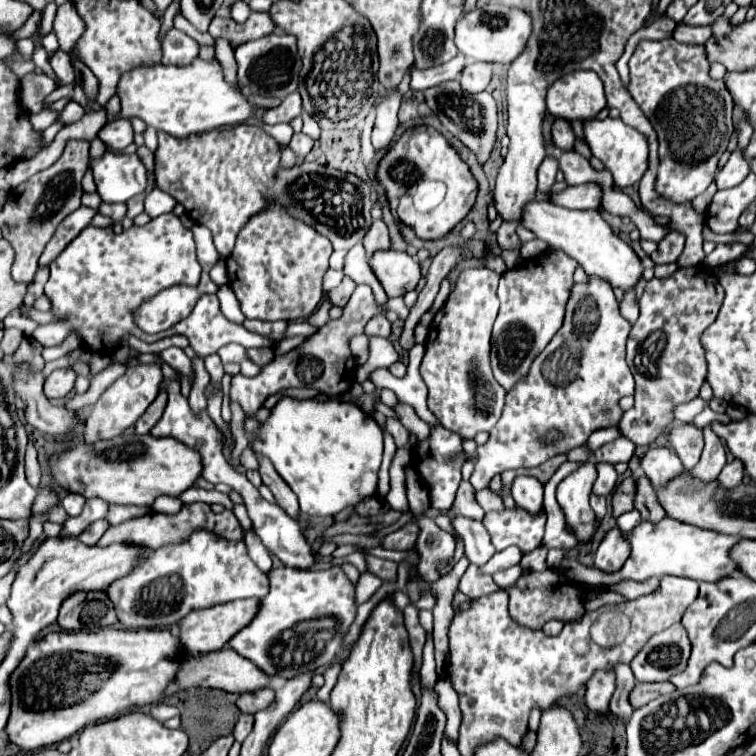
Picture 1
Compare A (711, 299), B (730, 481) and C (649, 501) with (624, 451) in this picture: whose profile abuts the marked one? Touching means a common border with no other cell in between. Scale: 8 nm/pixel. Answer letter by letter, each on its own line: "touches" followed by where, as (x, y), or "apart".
A: touches (629, 439)
B: apart
C: apart

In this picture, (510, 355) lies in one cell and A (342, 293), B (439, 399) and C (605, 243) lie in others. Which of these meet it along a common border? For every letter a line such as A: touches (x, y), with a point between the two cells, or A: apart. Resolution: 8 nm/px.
A: apart
B: touches (490, 358)
C: touches (566, 253)

